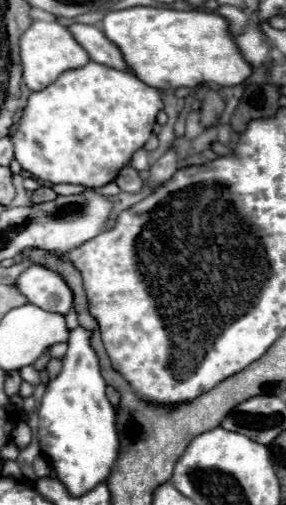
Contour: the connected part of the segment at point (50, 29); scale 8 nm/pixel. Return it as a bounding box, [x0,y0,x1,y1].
[21,21,89,91]

